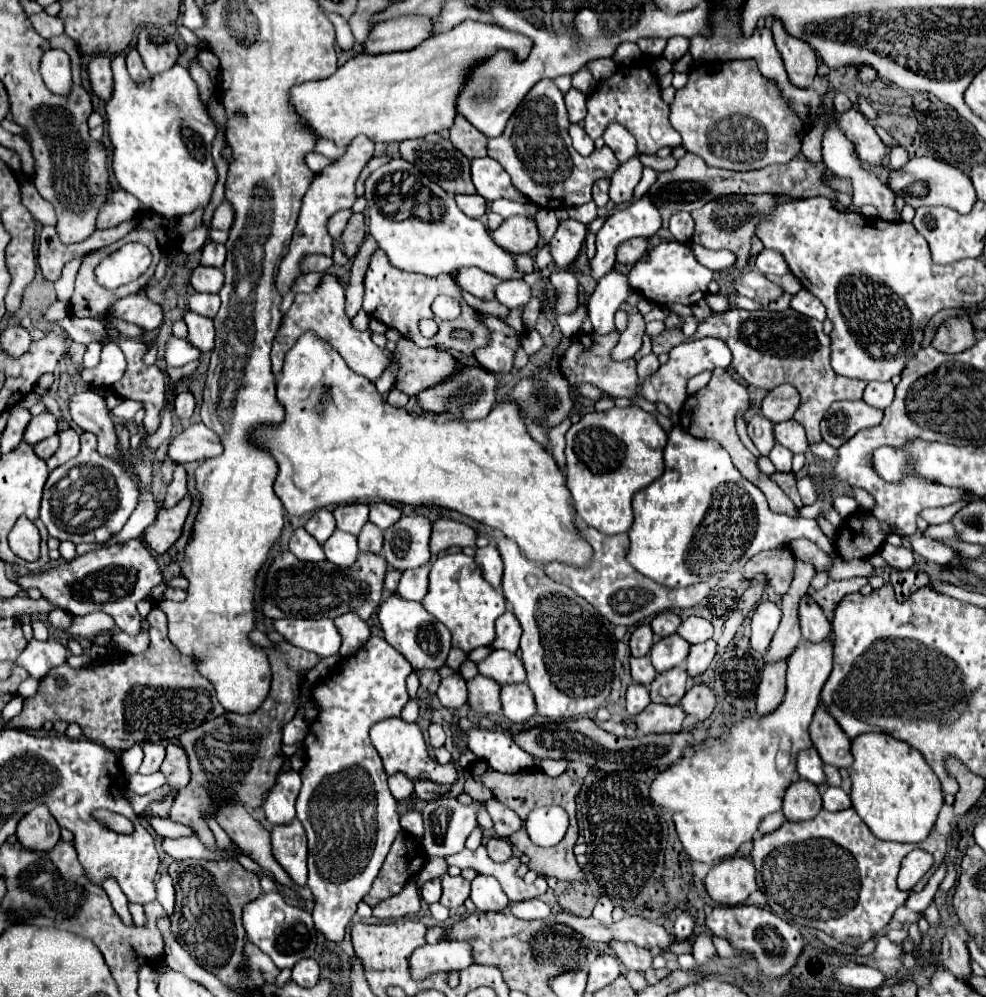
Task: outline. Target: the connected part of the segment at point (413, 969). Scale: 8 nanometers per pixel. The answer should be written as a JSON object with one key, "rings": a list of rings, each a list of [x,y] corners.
{"rings":[[[448,940],[440,944],[426,944],[410,958],[410,974],[416,980],[424,980],[428,974],[442,970],[462,970],[474,964],[472,946],[460,940]]]}

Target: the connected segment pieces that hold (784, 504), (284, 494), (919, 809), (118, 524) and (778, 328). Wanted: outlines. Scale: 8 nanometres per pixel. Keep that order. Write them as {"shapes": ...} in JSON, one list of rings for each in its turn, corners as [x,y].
{"shapes":[[[[716,368],[716,370],[712,370],[710,382],[702,390],[698,390],[696,394],[692,394],[692,396],[686,398],[686,402],[684,402],[682,410],[680,410],[680,426],[688,434],[692,434],[696,438],[712,438],[712,440],[720,442],[726,448],[726,452],[730,454],[730,458],[732,458],[734,466],[740,470],[740,474],[744,478],[748,478],[754,486],[758,486],[764,492],[764,496],[766,496],[766,500],[768,500],[768,504],[770,504],[770,508],[774,512],[798,516],[796,506],[792,504],[792,500],[778,488],[778,484],[774,484],[766,474],[762,474],[758,470],[754,454],[742,444],[740,436],[736,432],[736,414],[746,414],[748,406],[750,406],[748,390],[728,370]]],[[[312,332],[302,334],[296,346],[286,354],[278,380],[278,400],[286,408],[284,422],[258,428],[254,438],[280,466],[274,492],[290,516],[302,516],[330,504],[338,506],[372,500],[444,506],[504,532],[506,538],[518,544],[528,560],[542,564],[560,560],[572,566],[590,562],[592,548],[574,528],[574,510],[570,506],[568,488],[564,486],[566,476],[560,472],[554,458],[530,438],[520,418],[520,408],[514,402],[496,404],[486,418],[470,422],[440,422],[432,414],[412,414],[406,408],[394,408],[384,402],[382,394],[368,378],[352,372],[344,358]]],[[[870,732],[852,740],[854,764],[852,778],[852,808],[868,824],[872,834],[880,840],[894,842],[922,842],[944,804],[938,776],[930,770],[924,756],[888,734]]],[[[84,432],[80,442],[80,454],[50,472],[44,486],[40,520],[50,536],[58,540],[68,540],[72,544],[102,544],[116,536],[130,518],[132,508],[136,508],[138,502],[138,488],[120,464],[98,454],[94,434]]],[[[732,308],[724,314],[712,314],[706,322],[700,322],[694,338],[714,336],[722,340],[734,354],[732,368],[748,382],[784,382],[792,384],[800,396],[800,408],[793,419],[806,430],[808,442],[820,442],[820,420],[824,412],[836,400],[862,400],[864,380],[852,380],[836,374],[830,366],[830,336],[824,334],[822,322],[808,318],[792,308],[784,312],[760,310],[738,310]]]]}

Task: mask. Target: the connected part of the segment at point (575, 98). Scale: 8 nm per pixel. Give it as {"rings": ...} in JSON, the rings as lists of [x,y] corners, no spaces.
{"rings":[[[570,88],[570,92],[564,98],[566,98],[566,108],[568,108],[568,114],[570,114],[570,122],[574,122],[574,124],[582,122],[584,116],[586,116],[586,96],[580,90]]]}

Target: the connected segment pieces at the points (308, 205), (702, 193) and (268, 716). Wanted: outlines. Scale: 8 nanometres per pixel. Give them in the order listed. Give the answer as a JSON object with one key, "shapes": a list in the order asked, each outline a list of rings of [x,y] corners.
{"shapes":[[[[356,136],[350,146],[348,152],[338,158],[332,166],[328,166],[326,170],[322,170],[320,174],[316,174],[314,182],[310,184],[306,196],[304,196],[304,204],[300,210],[300,218],[298,218],[298,226],[296,226],[296,234],[290,242],[290,250],[284,256],[282,264],[280,264],[280,274],[278,274],[278,290],[282,294],[286,294],[292,286],[292,282],[296,280],[296,276],[300,276],[300,260],[310,254],[310,252],[318,252],[318,254],[332,254],[332,238],[326,230],[326,222],[328,218],[338,212],[344,210],[348,206],[354,204],[356,200],[356,190],[354,184],[362,172],[362,168],[366,166],[366,162],[374,156],[374,142],[366,136]]],[[[686,154],[682,160],[678,160],[678,166],[670,172],[660,172],[654,186],[646,192],[646,196],[656,202],[656,208],[660,210],[698,210],[704,206],[704,202],[710,202],[712,198],[724,196],[724,194],[762,194],[762,192],[774,192],[778,196],[792,196],[792,198],[810,198],[810,196],[826,196],[826,198],[838,198],[840,204],[846,210],[860,213],[860,208],[853,205],[850,196],[838,194],[832,188],[828,188],[822,180],[824,176],[824,164],[812,166],[802,154],[792,158],[792,162],[784,166],[766,166],[762,170],[754,172],[728,172],[720,168],[710,168],[704,164],[704,160],[696,154]]],[[[286,642],[278,644],[274,650],[266,650],[266,654],[274,678],[272,690],[258,712],[246,716],[222,714],[216,720],[178,736],[178,742],[190,760],[190,782],[176,794],[170,820],[192,826],[206,848],[210,844],[210,828],[206,826],[204,812],[214,814],[216,806],[226,798],[238,798],[254,810],[260,806],[262,796],[274,786],[276,776],[284,766],[282,728],[298,712],[298,674],[308,672],[320,660],[316,654]]]]}

